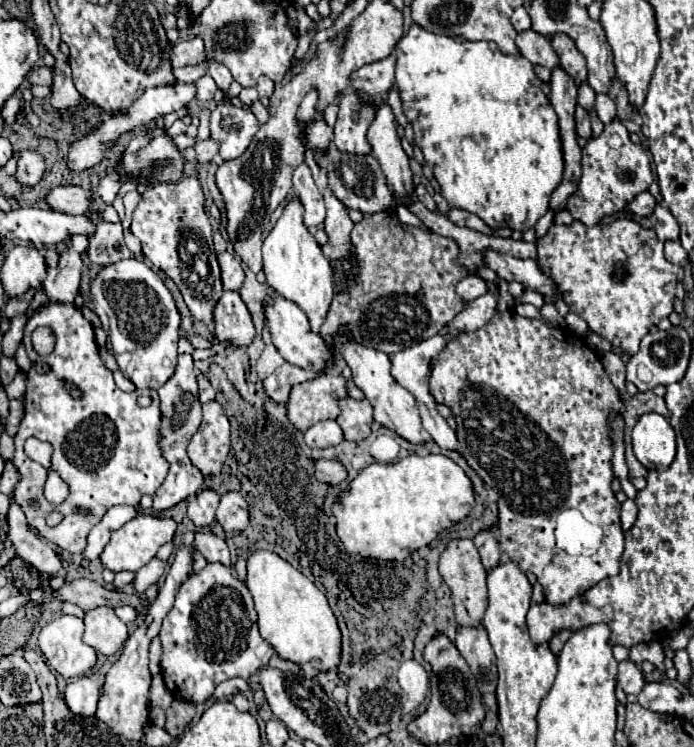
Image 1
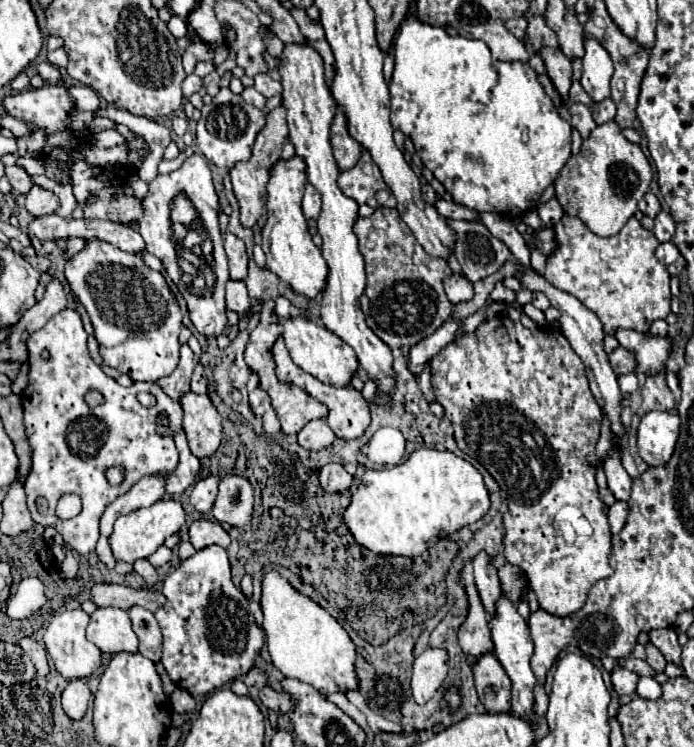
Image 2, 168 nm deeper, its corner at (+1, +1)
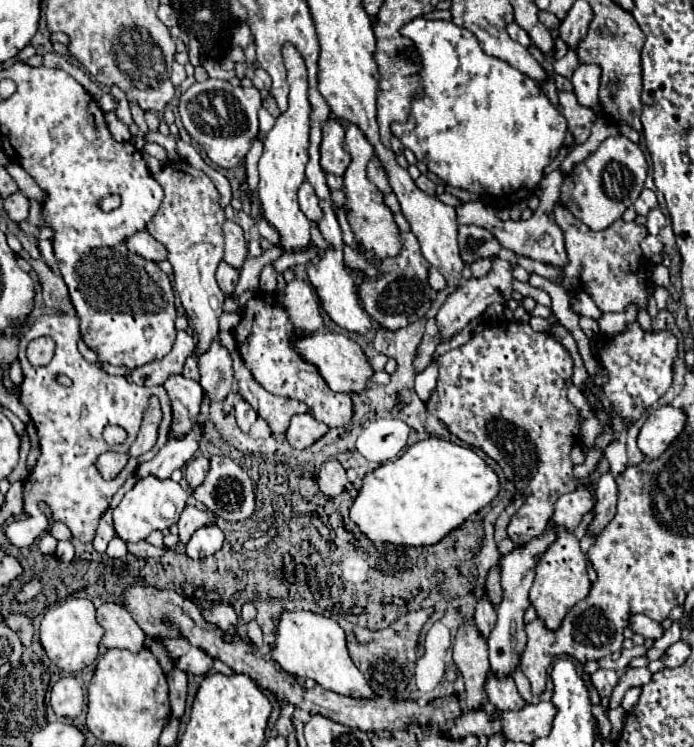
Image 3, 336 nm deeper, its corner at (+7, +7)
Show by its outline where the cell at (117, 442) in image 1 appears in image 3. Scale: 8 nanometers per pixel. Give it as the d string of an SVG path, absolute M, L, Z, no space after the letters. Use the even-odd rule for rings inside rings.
M44 314L22 334L20 344L18 344L18 362L24 372L24 382L20 384L20 400L28 408L32 422L36 426L38 438L40 438L40 458L38 458L34 470L30 472L30 476L27 476L23 482L24 510L28 516L32 516L32 514L42 516L40 520L38 520L38 516L20 518L8 526L6 536L18 548L32 546L34 540L44 534L44 522L42 522L44 514L38 508L40 502L46 502L50 506L52 518L58 522L64 522L72 530L74 538L78 538L80 542L92 542L98 522L100 522L102 514L106 512L106 508L110 506L110 500L116 494L116 490L126 482L126 478L138 468L138 464L142 460L154 458L158 454L158 450L164 446L164 442L168 440L172 410L170 410L166 390L162 386L154 386L154 388L138 386L134 382L128 382L124 376L110 376L102 368L92 366L78 352L78 346L76 346L78 340L80 340L80 328L78 328L76 316ZM40 336L52 338L56 342L56 350L54 350L54 358L48 366L34 368L26 358L26 346L34 338L40 338ZM58 374L66 374L72 380L72 386L68 386L68 388L60 386L56 382ZM150 396L158 396L160 408L162 408L162 424L158 428L158 442L154 444L154 448L150 452L146 452L138 458L128 458L128 464L116 478L104 480L96 468L98 456L102 452L110 452L110 450L128 454L132 442L138 436ZM108 424L122 426L128 432L128 438L124 444L108 446L104 442L102 428Z

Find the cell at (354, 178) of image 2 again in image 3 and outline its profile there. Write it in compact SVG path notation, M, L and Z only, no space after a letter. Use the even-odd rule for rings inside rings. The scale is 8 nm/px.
M372 158L370 164L368 164L368 178L384 192L384 194L390 194L392 188L390 188L390 182L388 182L388 174L384 170L384 164L378 160L378 158Z

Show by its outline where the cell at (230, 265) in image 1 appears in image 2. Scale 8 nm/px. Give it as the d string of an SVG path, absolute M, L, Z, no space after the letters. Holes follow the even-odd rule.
M226 232L224 248L226 248L226 256L228 256L228 266L230 266L230 278L244 280L248 274L248 256L246 256L244 242L240 238L236 238L234 234Z

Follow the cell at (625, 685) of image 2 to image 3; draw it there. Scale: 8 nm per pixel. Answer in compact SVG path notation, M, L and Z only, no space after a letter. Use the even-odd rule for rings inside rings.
M596 670L594 676L590 676L590 680L594 680L594 688L598 690L600 698L610 696L614 686L618 684L618 672L616 670Z

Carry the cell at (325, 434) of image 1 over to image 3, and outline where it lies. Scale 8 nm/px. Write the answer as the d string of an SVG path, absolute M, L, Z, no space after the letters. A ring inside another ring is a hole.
M296 414L290 420L290 428L286 430L286 438L288 438L290 446L302 450L302 448L312 446L326 432L328 432L328 426L314 420L310 414Z

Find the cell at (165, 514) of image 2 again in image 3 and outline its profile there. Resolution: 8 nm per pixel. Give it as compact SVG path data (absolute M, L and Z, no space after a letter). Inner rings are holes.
M146 476L136 482L136 486L124 494L118 508L114 508L114 528L124 542L144 540L152 530L166 530L178 522L188 500L188 492L174 480Z

